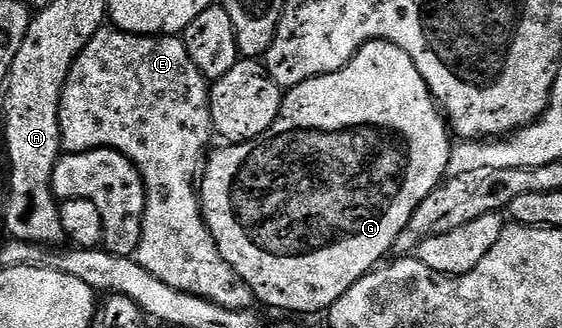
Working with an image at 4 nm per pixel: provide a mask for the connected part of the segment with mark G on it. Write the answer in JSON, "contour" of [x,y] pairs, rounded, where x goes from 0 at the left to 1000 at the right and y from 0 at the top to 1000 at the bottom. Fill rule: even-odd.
{"contour":[[[657,122],[603,220],[577,226],[548,250],[534,250],[504,290],[498,348],[491,372],[463,421],[432,439],[413,439],[402,448],[383,448],[356,527],[356,607],[359,659],[374,695],[384,750],[399,799],[420,823],[420,835],[445,875],[454,918],[461,930],[475,927],[480,939],[496,939],[502,951],[573,951],[589,933],[626,875],[642,841],[664,829],[699,771],[705,726],[726,689],[726,665],[776,579],[795,534],[801,506],[804,415],[797,381],[772,311],[772,293],[762,274],[747,213],[712,152],[712,140],[694,134],[689,122]]]}

